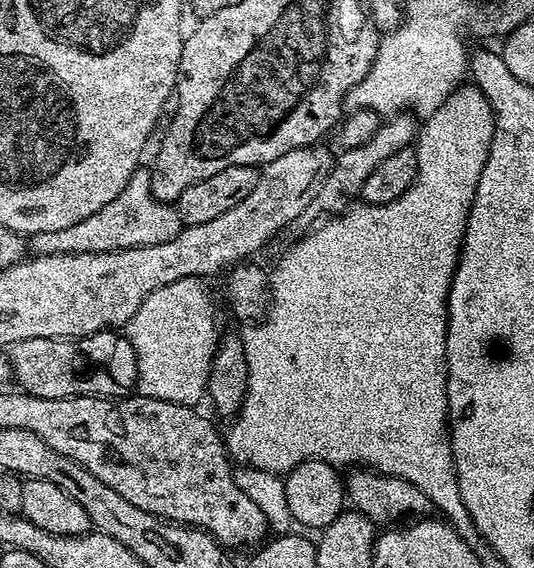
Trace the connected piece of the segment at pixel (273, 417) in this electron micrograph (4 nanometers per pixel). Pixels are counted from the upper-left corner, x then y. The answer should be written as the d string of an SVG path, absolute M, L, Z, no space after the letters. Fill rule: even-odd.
M471 83L461 84L438 111L434 111L419 126L418 136L414 142L418 167L416 178L403 195L385 205L353 204L339 215L327 218L325 225L317 227L313 233L296 241L284 253L284 258L270 273L270 297L262 319L243 330L244 350L248 364L248 390L239 413L231 422L232 430L226 433L226 448L229 458L241 466L258 468L262 471L286 475L304 461L324 461L327 465L337 467L363 467L374 469L386 477L406 479L422 495L432 500L437 510L441 509L453 529L458 531L461 539L474 550L482 545L480 532L462 503L462 491L458 487L456 468L452 458L452 443L448 427L448 364L446 363L446 335L448 334L448 292L456 274L456 265L460 262L460 249L464 245L464 232L474 203L474 191L478 191L478 179L482 179L482 167L490 155L490 143L494 135L492 108L484 92Z

